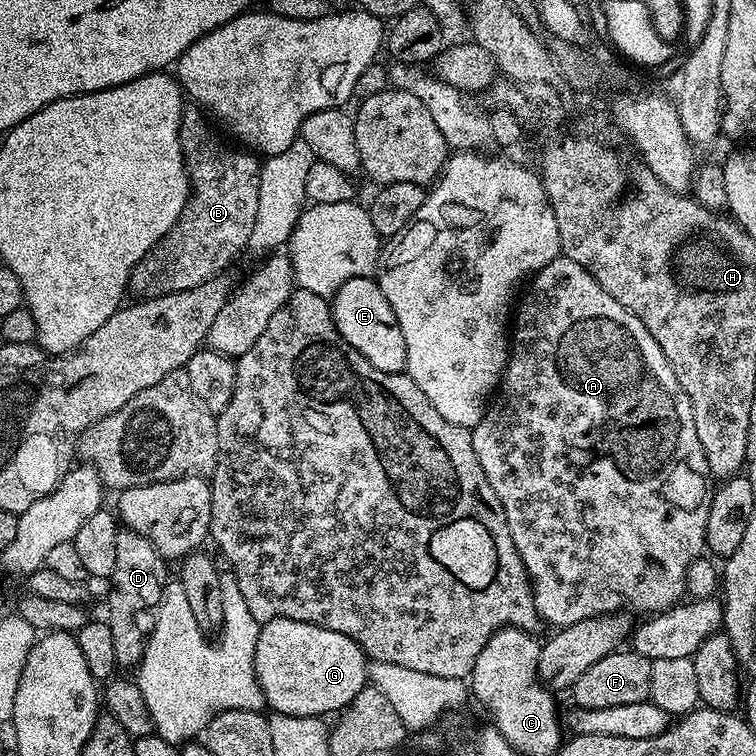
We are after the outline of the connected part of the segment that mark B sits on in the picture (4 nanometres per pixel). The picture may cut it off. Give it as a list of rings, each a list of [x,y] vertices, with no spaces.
[[[185,107],[180,123],[180,145],[190,181],[188,205],[176,225],[137,264],[128,279],[129,289],[133,293],[136,291],[137,297],[147,297],[153,289],[164,294],[190,290],[221,275],[224,267],[248,248],[254,218],[258,218],[258,182],[262,164],[251,151],[220,144],[219,138],[208,129],[207,122],[199,107]]]

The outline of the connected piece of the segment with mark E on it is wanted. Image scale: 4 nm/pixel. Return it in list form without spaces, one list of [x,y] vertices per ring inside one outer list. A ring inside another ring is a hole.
[[[371,276],[366,278],[350,278],[346,286],[337,290],[331,297],[332,317],[338,334],[370,366],[383,372],[404,372],[406,362],[406,338],[402,338],[402,326],[398,326],[398,318],[394,318],[394,310],[390,310],[390,302],[386,302],[386,294],[382,294],[379,284]]]

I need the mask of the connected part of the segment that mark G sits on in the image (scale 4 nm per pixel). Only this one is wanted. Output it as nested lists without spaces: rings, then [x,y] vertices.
[[[275,616],[270,622],[260,625],[260,633],[258,634],[258,642],[256,649],[252,655],[254,658],[254,670],[256,671],[256,680],[260,684],[260,689],[264,695],[264,703],[270,709],[273,708],[276,712],[281,712],[281,717],[284,718],[324,718],[327,717],[327,712],[333,714],[339,713],[341,710],[348,707],[356,695],[366,687],[370,680],[370,661],[365,656],[363,650],[358,646],[358,642],[354,642],[346,634],[338,634],[329,628],[323,628],[311,622],[298,622],[294,618],[286,618],[285,616]]]

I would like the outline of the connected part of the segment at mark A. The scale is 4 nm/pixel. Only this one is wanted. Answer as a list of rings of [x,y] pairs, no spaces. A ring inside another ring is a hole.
[[[563,254],[556,256],[554,262],[531,277],[527,288],[524,301],[522,296],[514,312],[508,364],[504,367],[498,391],[471,433],[474,454],[478,454],[482,474],[486,474],[486,482],[490,482],[494,494],[498,494],[498,502],[502,502],[518,558],[522,558],[528,571],[536,609],[543,621],[553,624],[552,628],[556,630],[595,616],[608,616],[611,612],[667,612],[685,599],[686,570],[690,570],[690,562],[705,551],[706,518],[714,491],[713,485],[708,485],[710,473],[706,450],[702,450],[698,430],[694,430],[690,398],[686,390],[682,390],[682,382],[678,382],[666,354],[662,354],[662,346],[654,342],[654,334],[650,334],[650,330],[646,330],[646,326],[642,326],[639,318],[626,310],[622,302],[614,302],[614,298],[610,298],[610,294],[606,294],[596,279],[578,266],[578,262]]]

